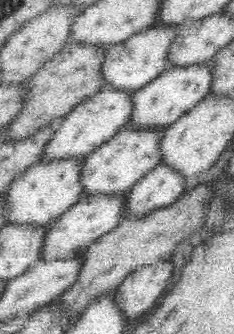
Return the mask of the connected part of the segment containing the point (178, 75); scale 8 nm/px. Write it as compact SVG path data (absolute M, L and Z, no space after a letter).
M207 63L191 67L171 66L152 82L131 93L130 116L121 128L132 126L143 131L164 129L205 98L208 95L209 84L210 70Z

